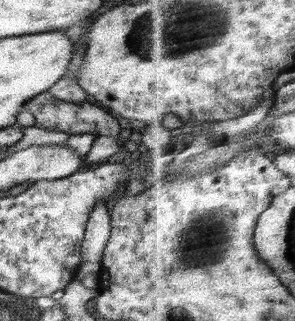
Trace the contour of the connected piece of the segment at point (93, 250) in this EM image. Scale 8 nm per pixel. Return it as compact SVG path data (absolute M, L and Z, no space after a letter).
M106 201L96 203L90 211L85 227L84 242L80 255L82 263L101 263L103 251L110 237L110 213Z

